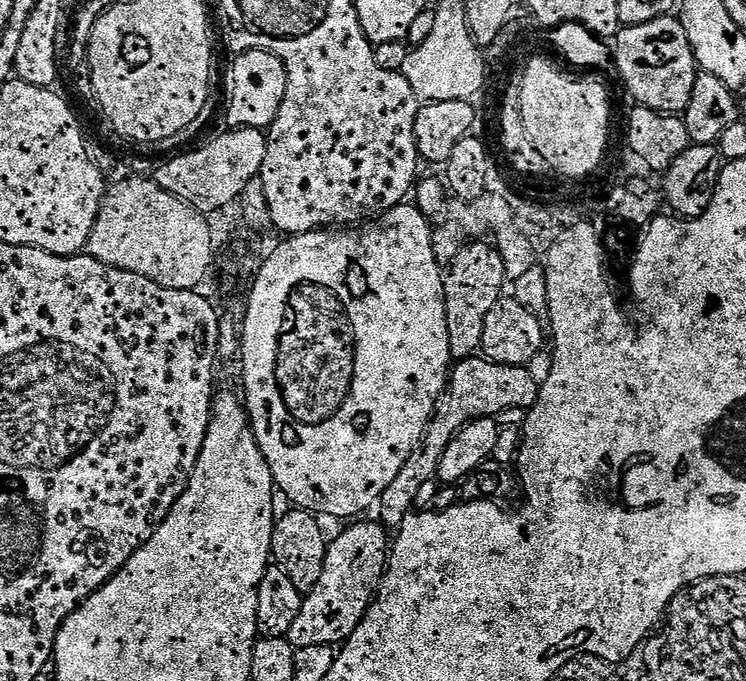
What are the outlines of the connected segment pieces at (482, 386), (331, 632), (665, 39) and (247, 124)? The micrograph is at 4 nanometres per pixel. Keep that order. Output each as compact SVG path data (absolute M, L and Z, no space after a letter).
M482 356L461 360L451 369L448 386L440 396L436 412L424 434L422 450L410 454L410 458L406 458L402 465L402 470L398 470L394 482L390 482L386 490L382 490L378 520L385 529L398 530L402 522L408 519L417 507L416 499L423 494L424 487L437 479L439 460L446 452L448 444L467 423L480 418L499 417L500 413L510 408L530 410L540 402L541 385L528 371L530 370L527 367L491 363Z
M364 522L349 523L349 528L329 543L322 578L318 578L318 586L304 596L302 610L288 631L286 639L293 648L343 645L367 614L380 581L384 579L390 540L379 523L360 523Z
M669 14L645 24L629 24L621 27L614 37L614 55L623 87L628 87L637 105L661 114L683 113L684 107L690 102L690 94L698 75L696 55L690 46L690 38L686 38L684 21L677 17L675 20L674 17Z
M249 48L242 51L240 57L228 68L228 77L224 84L228 87L228 120L232 128L259 128L267 130L272 127L274 118L286 98L288 75L286 66L274 54L266 50Z

